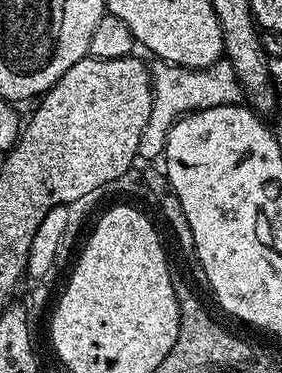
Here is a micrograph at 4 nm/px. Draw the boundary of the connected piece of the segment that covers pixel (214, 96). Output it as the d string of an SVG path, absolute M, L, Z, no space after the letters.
M157 59L149 62L150 82L152 83L152 115L144 123L144 132L140 134L138 157L146 163L163 156L166 151L166 137L170 128L188 113L195 113L208 107L236 105L243 100L242 85L236 79L232 63L225 59L210 65L207 69L185 69L179 65L169 65Z

